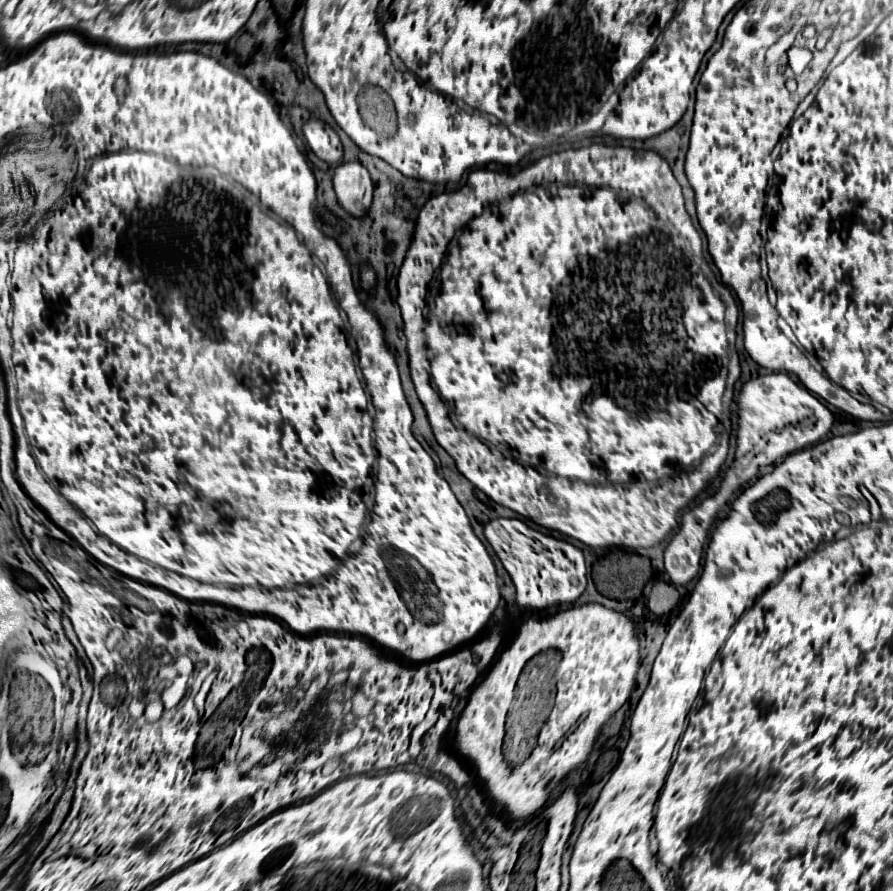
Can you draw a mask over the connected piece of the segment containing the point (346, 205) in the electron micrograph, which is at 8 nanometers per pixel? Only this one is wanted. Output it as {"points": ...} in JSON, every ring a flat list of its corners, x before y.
{"points":[[340,164,334,172,334,190,340,206,352,216,362,216,372,204,374,184,362,164]]}

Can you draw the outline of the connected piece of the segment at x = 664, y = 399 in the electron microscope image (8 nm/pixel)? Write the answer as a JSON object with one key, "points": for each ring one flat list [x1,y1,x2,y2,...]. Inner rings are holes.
{"points":[[590,144,578,150,564,150,560,154,544,156,542,160,518,170,520,171,515,173,507,170,473,170,468,176,467,183,460,190,456,190,458,194,454,192,438,194,422,206,414,226,412,242,400,266,397,280,397,304,404,318,404,334,408,340,412,382,416,386,420,402,428,412,428,420,438,444,454,458,460,474,466,476,478,490,482,490,494,502,514,510,516,514,536,522,538,526,556,530,590,548,622,548,622,550,652,548,660,544,678,526,676,522,678,512,686,508,702,490,706,490,716,476,720,476,720,468,728,456,730,434,722,434,722,432,730,430,728,414,730,405,734,401,734,385,741,376,739,353,735,348,739,304,737,307,735,298,731,296,730,301,724,301,726,305,724,306,722,298,714,292,712,285,715,286,717,280,704,261,702,240,686,212,682,188,674,178,670,164,658,152,634,150,626,146],[542,182,562,182,562,184,536,186],[630,194,642,198,652,210,648,210,644,202,636,202,636,198,632,198],[448,410,454,412,454,416,458,416,456,418,458,426,454,426,451,422]]}

